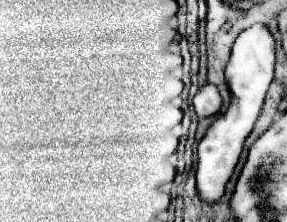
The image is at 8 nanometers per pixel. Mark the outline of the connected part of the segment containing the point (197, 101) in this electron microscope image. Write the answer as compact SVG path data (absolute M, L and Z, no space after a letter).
M215 85L201 87L193 97L193 109L197 117L211 117L219 111L219 107L221 107L221 95Z

